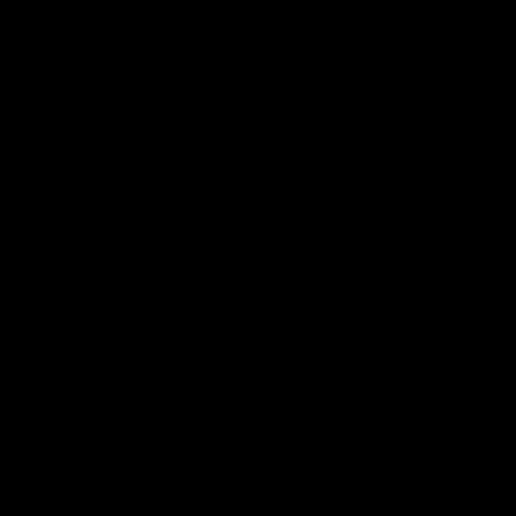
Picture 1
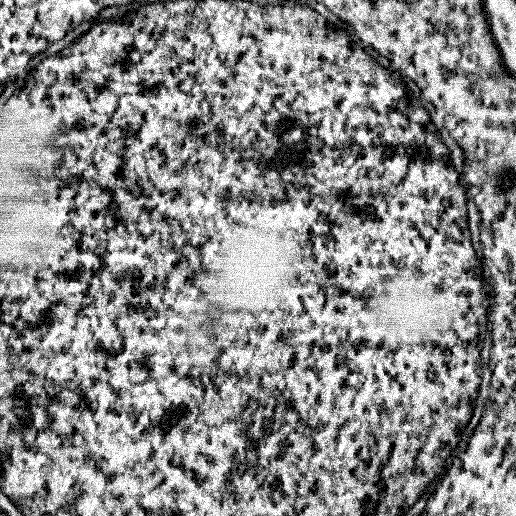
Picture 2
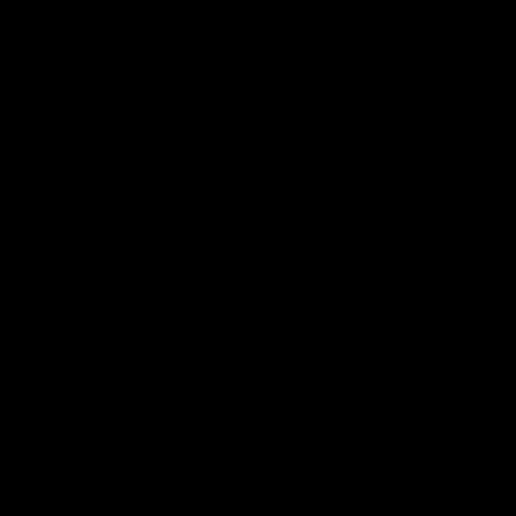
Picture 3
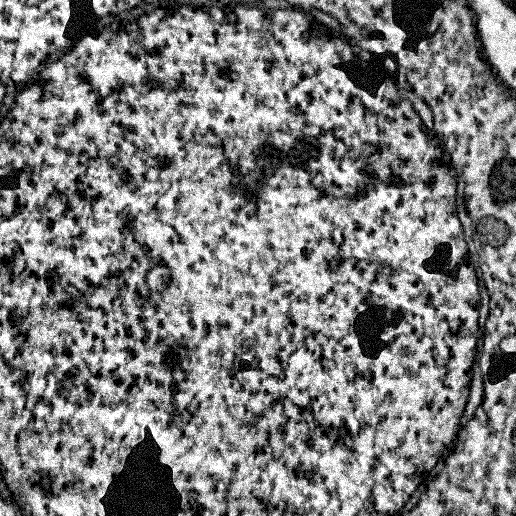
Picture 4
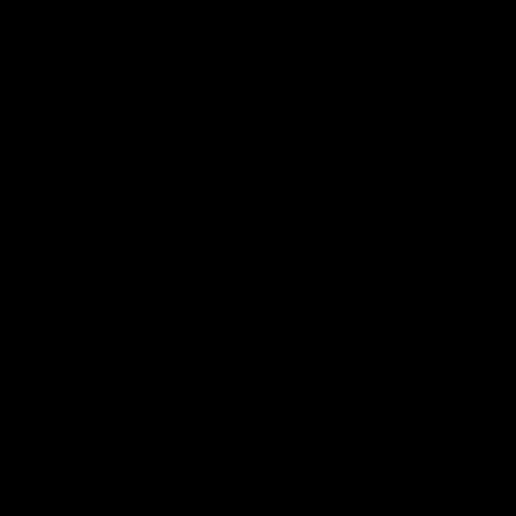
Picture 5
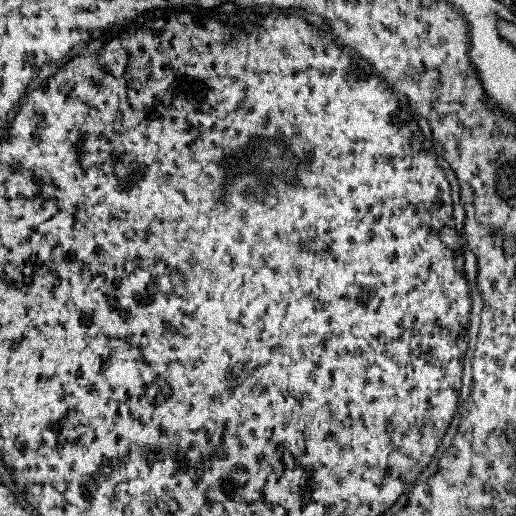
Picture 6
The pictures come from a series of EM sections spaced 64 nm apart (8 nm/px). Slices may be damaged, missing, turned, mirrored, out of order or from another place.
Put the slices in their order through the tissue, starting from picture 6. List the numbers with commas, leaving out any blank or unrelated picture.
6, 4, 2

